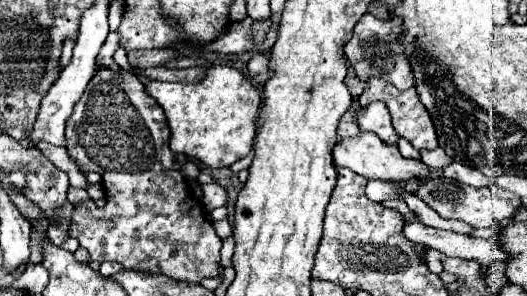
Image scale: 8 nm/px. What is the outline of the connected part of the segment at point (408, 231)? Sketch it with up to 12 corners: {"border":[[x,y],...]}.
{"border":[[421,222],[405,224],[415,244],[445,256],[491,266],[511,258],[499,236],[491,240],[435,230]]}

